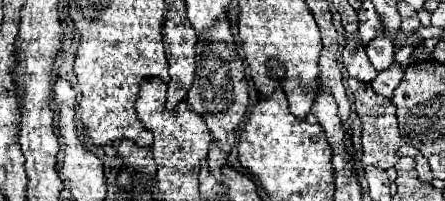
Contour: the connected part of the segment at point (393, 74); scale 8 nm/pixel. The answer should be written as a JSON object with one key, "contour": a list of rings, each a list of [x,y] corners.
{"contour":[[[392,63],[386,71],[380,71],[374,79],[372,79],[372,87],[376,93],[384,95],[384,97],[392,97],[394,89],[398,87],[398,83],[402,81],[402,75],[404,75],[404,69],[400,67],[400,63]]]}

